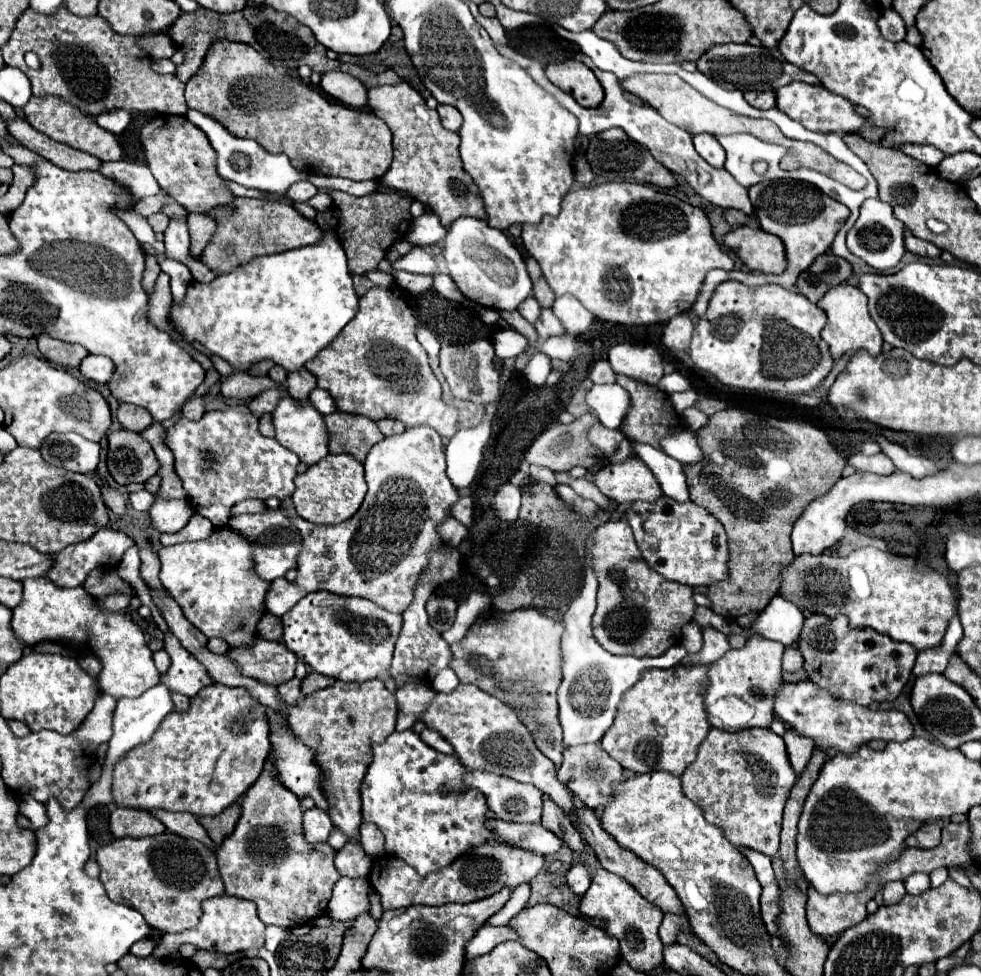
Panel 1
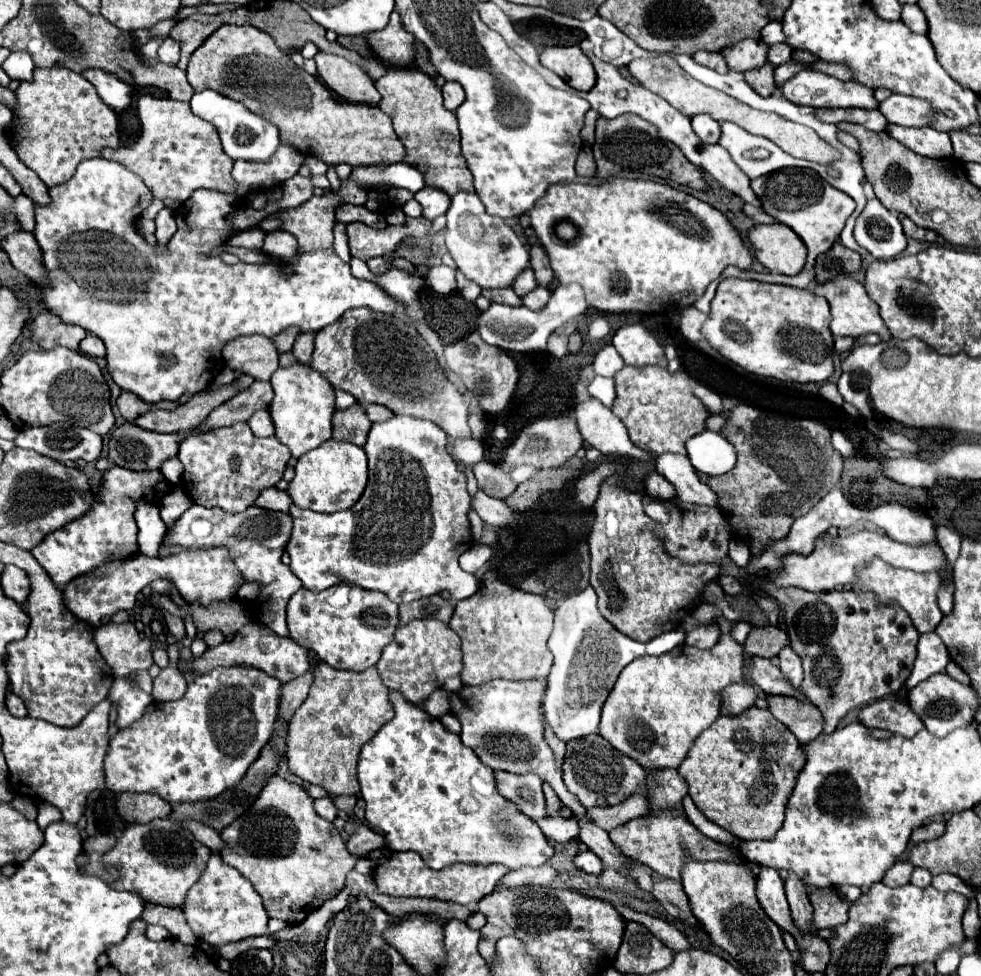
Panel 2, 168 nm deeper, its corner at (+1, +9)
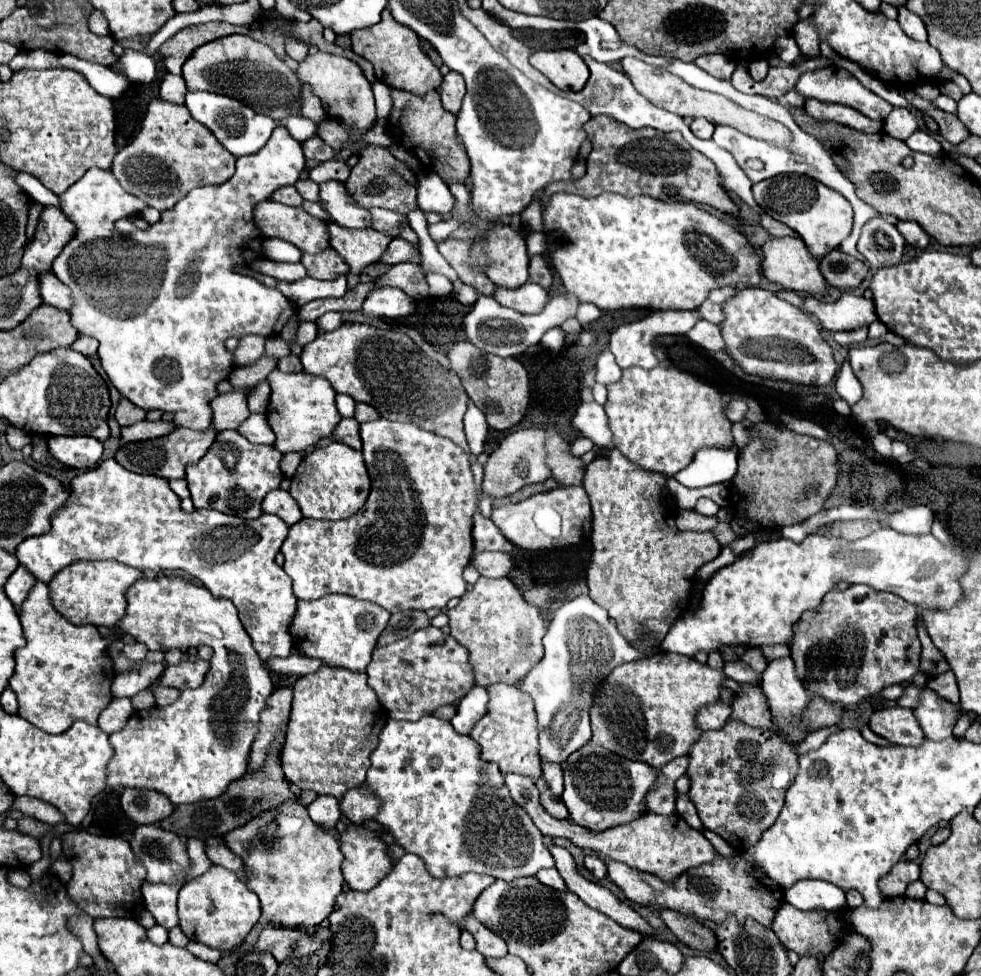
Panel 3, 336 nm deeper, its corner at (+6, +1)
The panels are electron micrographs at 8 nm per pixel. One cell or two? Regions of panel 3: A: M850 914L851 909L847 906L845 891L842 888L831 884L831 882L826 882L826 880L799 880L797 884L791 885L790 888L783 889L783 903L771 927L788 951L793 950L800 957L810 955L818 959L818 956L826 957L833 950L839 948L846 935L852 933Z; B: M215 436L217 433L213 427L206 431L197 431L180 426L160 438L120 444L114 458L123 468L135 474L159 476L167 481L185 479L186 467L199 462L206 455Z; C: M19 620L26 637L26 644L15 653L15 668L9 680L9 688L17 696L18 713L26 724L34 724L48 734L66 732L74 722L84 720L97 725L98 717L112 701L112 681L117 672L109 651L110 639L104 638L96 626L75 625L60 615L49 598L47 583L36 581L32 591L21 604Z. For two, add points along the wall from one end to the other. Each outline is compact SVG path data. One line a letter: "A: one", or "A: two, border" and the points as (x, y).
A: two, border (783, 901), (803, 910), (814, 910), (817, 908), (836, 910), (839, 907), (846, 906)
B: one
C: one

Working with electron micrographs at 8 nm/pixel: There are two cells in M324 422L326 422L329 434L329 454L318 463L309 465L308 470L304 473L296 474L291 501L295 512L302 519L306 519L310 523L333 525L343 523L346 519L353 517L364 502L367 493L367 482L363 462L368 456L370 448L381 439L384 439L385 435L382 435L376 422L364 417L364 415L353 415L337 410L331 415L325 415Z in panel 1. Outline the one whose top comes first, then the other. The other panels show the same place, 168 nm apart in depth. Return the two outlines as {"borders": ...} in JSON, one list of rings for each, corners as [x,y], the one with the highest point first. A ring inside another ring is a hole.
{"borders":[[[[334,411],[324,416],[329,434],[329,453],[353,455],[363,463],[372,446],[384,439],[376,422],[364,415]]],[[[346,452],[329,453],[318,463],[309,465],[304,473],[296,474],[294,486],[291,501],[298,516],[310,523],[324,525],[343,523],[353,517],[367,493],[363,463]]]]}

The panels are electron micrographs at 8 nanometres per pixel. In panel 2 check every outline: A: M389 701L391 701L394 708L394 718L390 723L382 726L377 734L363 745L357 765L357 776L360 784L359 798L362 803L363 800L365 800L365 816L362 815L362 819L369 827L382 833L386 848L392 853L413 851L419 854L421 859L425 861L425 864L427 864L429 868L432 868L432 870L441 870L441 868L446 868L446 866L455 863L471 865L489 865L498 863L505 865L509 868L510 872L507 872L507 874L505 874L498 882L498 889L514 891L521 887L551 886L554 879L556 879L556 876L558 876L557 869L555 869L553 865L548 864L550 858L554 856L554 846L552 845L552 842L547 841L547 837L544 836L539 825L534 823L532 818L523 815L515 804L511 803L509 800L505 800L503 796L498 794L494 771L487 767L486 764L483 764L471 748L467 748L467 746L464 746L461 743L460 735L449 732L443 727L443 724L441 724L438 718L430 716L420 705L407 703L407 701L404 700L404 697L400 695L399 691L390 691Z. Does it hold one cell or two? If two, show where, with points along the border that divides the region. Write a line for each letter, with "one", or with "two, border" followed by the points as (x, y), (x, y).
A: two, border (547, 863), (536, 866), (523, 865), (510, 871)

